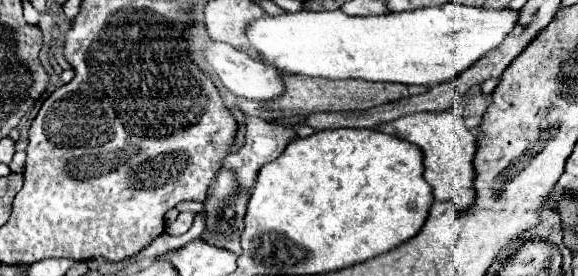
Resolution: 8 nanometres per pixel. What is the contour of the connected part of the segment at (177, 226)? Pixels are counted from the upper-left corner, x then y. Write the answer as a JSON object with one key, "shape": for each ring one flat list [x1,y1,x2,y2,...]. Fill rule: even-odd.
{"shape":[[181,212,181,214,177,216,177,220,167,226,167,234,171,234,171,236,181,236,181,234,185,234,185,232,191,228,193,218,195,218,193,212]]}

